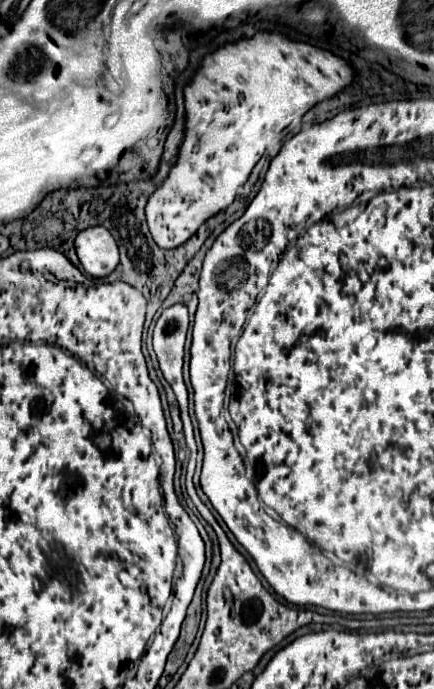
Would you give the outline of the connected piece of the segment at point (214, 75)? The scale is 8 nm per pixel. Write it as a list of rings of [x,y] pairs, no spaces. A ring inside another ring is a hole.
[[[259,30],[259,32],[255,34],[255,38],[241,38],[239,42],[225,44],[225,46],[217,48],[215,52],[203,56],[199,70],[193,74],[191,82],[183,88],[183,98],[185,98],[185,140],[183,140],[181,146],[179,146],[177,162],[171,166],[167,178],[159,184],[159,188],[149,196],[147,206],[145,206],[145,216],[147,216],[149,232],[151,232],[153,240],[157,242],[157,246],[159,246],[159,248],[177,248],[177,246],[185,244],[185,242],[199,230],[199,226],[203,226],[211,216],[219,214],[221,210],[225,210],[225,208],[235,200],[239,188],[247,182],[247,178],[249,178],[253,166],[255,166],[255,164],[259,162],[259,158],[263,156],[267,144],[269,144],[277,134],[281,134],[281,130],[285,130],[287,126],[299,122],[301,116],[307,114],[307,112],[309,112],[313,106],[317,106],[319,102],[329,100],[329,98],[333,98],[335,94],[339,94],[341,90],[345,90],[347,86],[351,86],[351,84],[355,82],[355,78],[357,78],[357,70],[355,70],[355,66],[353,66],[349,60],[345,60],[345,58],[341,58],[339,54],[333,54],[333,52],[329,52],[329,50],[323,50],[323,48],[319,48],[319,46],[311,46],[311,44],[307,44],[307,42],[291,40],[291,38],[287,38],[285,34],[281,34],[281,32],[265,32],[265,30]]]

